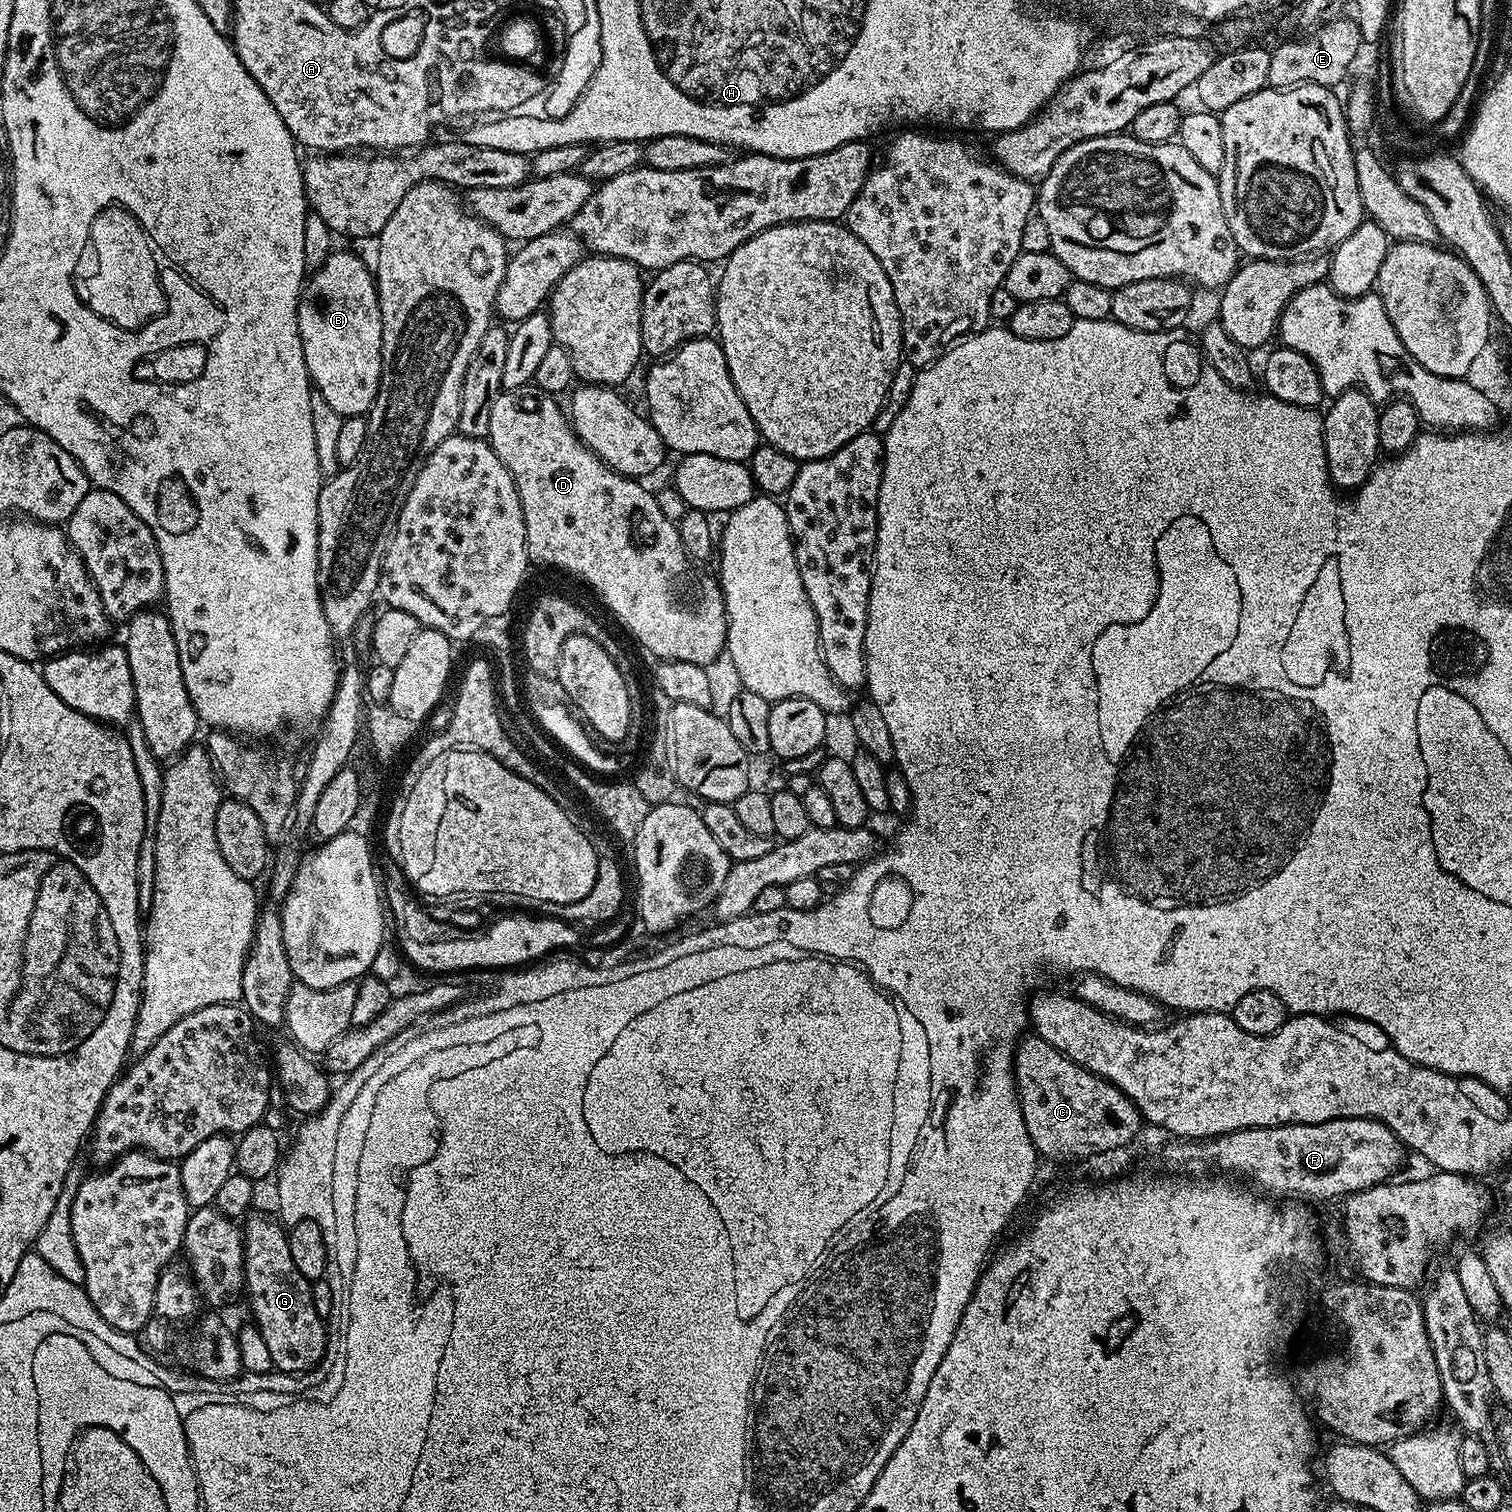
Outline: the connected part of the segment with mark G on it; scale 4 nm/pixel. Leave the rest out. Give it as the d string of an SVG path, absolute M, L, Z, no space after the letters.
M264 1216L247 1217L248 1225L243 1225L244 1234L244 1292L248 1304L252 1307L251 1319L257 1330L266 1338L266 1346L270 1350L273 1369L277 1373L303 1374L310 1372L324 1357L328 1349L328 1333L325 1321L314 1310L312 1285L302 1274L298 1274L298 1266L294 1266L294 1258L290 1258L288 1233L275 1219L267 1220Z

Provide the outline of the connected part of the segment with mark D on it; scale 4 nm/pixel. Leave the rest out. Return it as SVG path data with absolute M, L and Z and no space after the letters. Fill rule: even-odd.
M527 387L515 390L501 391L500 397L495 400L490 410L490 430L486 437L489 444L498 454L498 458L506 466L506 470L512 476L512 481L516 484L518 498L522 506L524 515L524 525L526 526L526 542L528 543L528 554L533 561L540 564L549 564L552 568L565 568L568 572L573 572L576 576L581 576L598 595L604 599L604 604L620 619L620 624L645 648L648 652L656 655L657 661L677 660L678 662L694 662L695 664L708 665L721 653L725 651L728 642L728 611L724 605L724 589L720 587L717 577L703 576L699 572L697 565L693 563L688 555L688 551L682 546L682 538L678 534L676 524L658 510L658 502L655 495L643 488L639 479L618 474L612 468L599 460L579 438L576 431L572 429L569 417L562 409L556 405L557 397L547 392L539 390L529 390Z

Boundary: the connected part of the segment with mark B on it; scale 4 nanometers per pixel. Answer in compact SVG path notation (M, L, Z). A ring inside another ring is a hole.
M333 250L326 258L326 262L322 262L322 266L311 273L300 298L298 330L302 338L302 350L304 351L308 379L311 380L313 389L320 392L322 398L326 398L326 402L330 402L331 408L338 410L340 416L364 416L371 409L373 402L376 401L376 395L380 389L380 375L382 374L382 310L380 309L380 296L376 292L376 278L373 269L369 265L368 268L364 265L362 257L355 256L352 252Z

